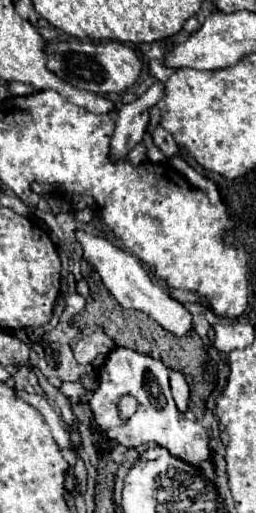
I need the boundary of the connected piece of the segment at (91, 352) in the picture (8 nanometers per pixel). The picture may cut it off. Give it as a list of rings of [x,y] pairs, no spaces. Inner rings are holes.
[[[93,332],[85,338],[81,338],[73,346],[73,354],[77,362],[81,364],[91,364],[97,356],[105,356],[115,348],[115,342],[105,334],[105,332]]]

